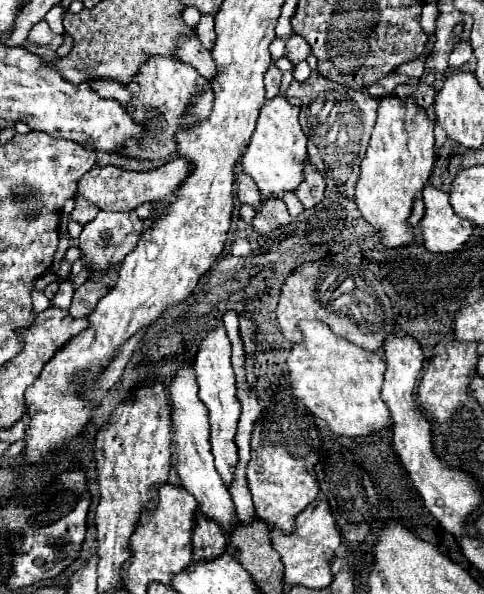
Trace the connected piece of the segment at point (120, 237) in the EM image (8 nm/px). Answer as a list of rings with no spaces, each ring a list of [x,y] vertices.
[[[100,210],[96,220],[88,222],[80,234],[80,250],[84,252],[82,260],[86,260],[92,268],[94,274],[90,280],[96,280],[100,274],[106,274],[114,264],[122,262],[130,252],[132,246],[140,240],[140,234],[144,234],[144,222],[136,216],[136,212],[106,212]]]

